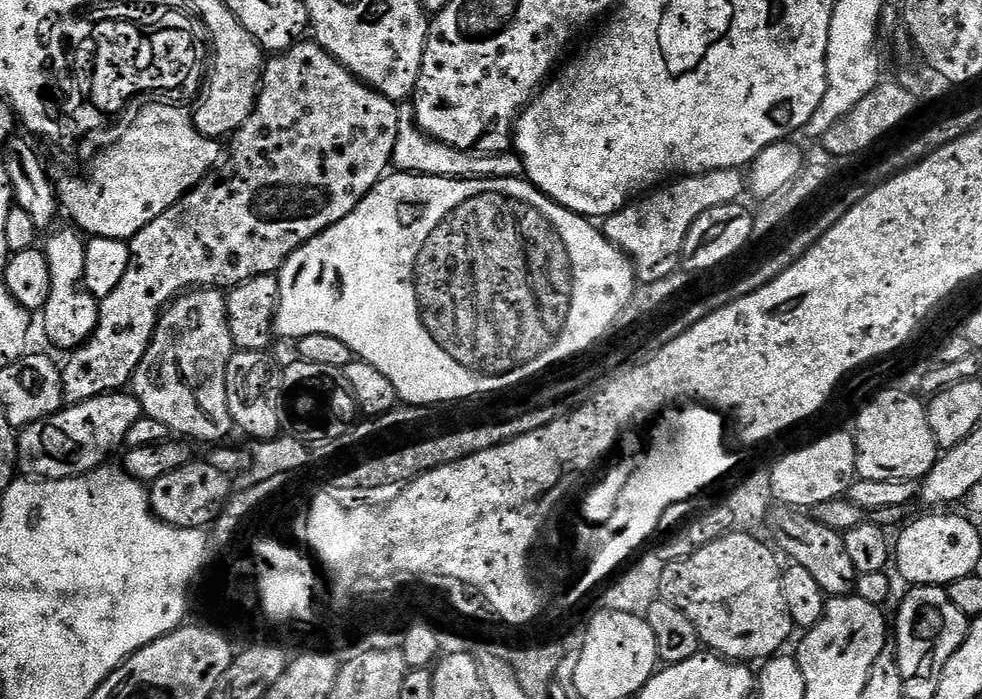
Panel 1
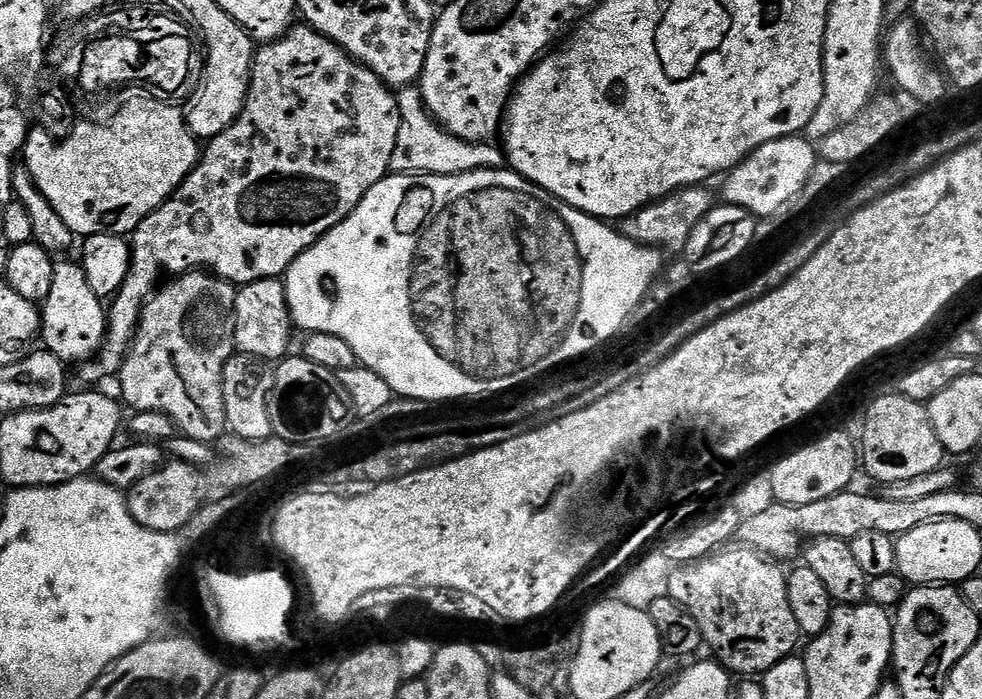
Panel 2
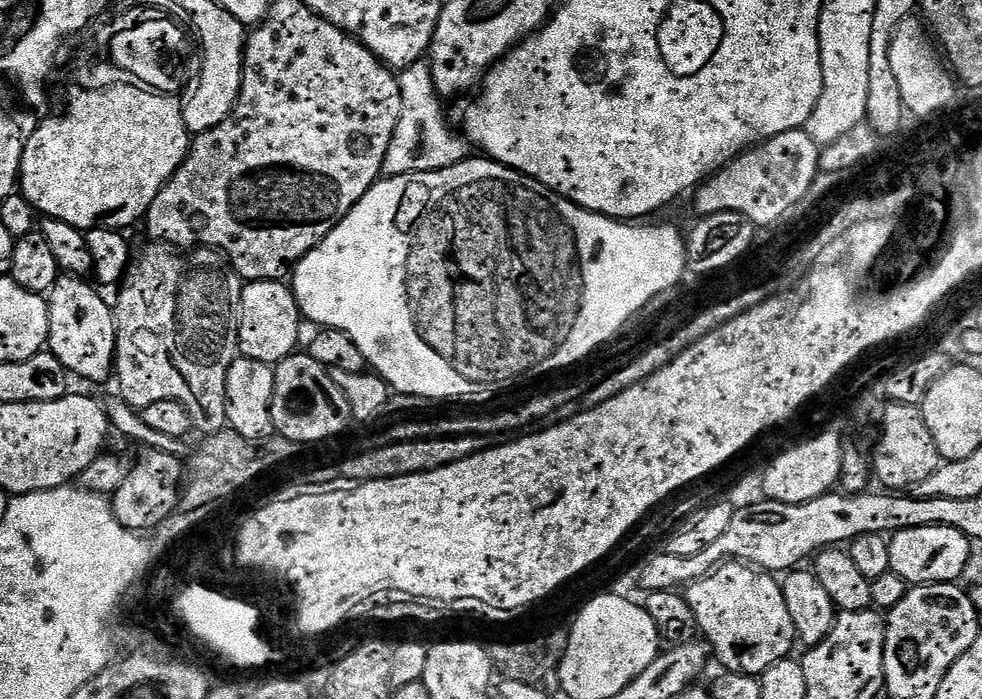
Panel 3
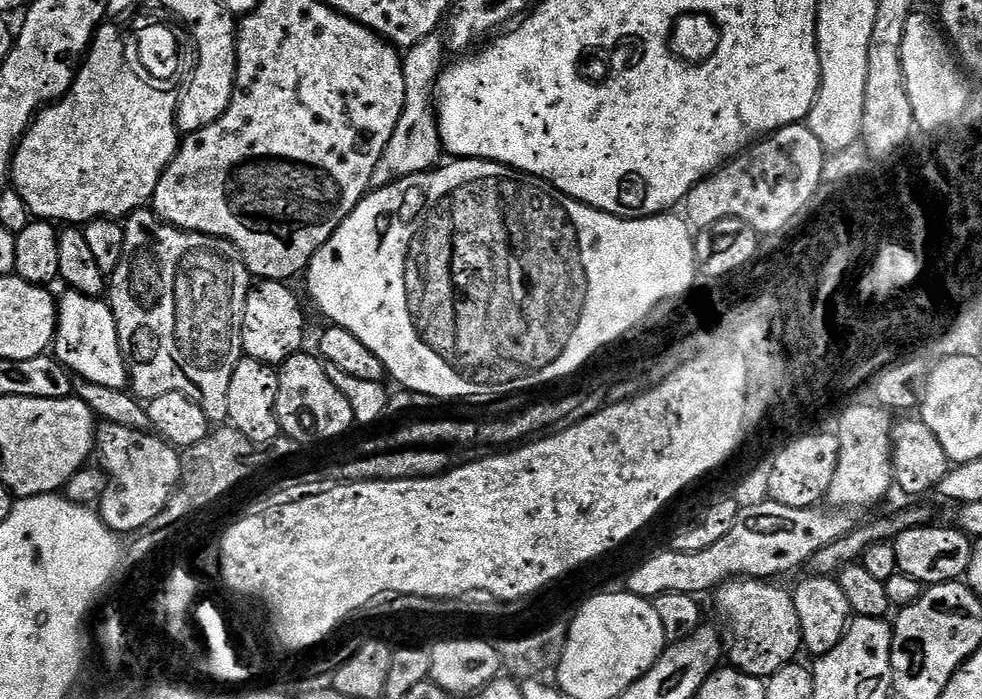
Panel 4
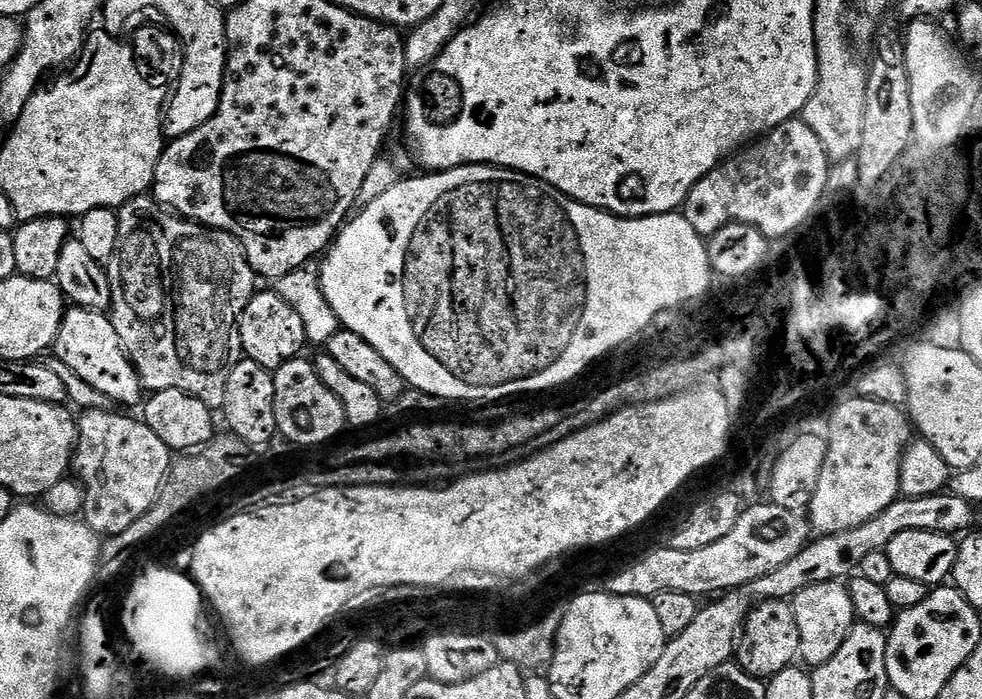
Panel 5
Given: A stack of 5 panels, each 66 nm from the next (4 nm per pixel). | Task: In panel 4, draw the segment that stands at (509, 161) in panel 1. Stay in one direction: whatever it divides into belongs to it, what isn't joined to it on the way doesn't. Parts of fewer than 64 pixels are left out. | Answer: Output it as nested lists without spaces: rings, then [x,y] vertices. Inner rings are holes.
[[[433,34],[403,53],[404,77],[406,78],[406,102],[402,110],[402,118],[398,118],[398,126],[394,130],[394,135],[390,138],[390,142],[378,162],[378,166],[374,166],[374,178],[372,179],[373,189],[385,188],[402,178],[413,176],[419,172],[431,172],[433,168],[441,163],[442,145],[440,142],[440,130],[436,126],[436,108],[434,107],[434,100],[432,104],[432,91],[435,88],[437,91],[438,81],[441,79],[442,69],[446,64],[444,52],[446,53],[445,37],[440,34]]]

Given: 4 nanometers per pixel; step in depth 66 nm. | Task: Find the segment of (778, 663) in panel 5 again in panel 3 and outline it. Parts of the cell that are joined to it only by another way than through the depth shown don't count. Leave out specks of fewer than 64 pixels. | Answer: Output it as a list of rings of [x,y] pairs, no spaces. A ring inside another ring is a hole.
[[[729,562],[720,565],[709,576],[687,585],[686,595],[690,610],[694,610],[694,618],[700,627],[699,635],[706,641],[715,663],[717,660],[725,673],[759,678],[766,670],[770,670],[770,666],[793,655],[792,647],[798,644],[794,618],[790,618],[784,589],[775,575],[743,562]]]

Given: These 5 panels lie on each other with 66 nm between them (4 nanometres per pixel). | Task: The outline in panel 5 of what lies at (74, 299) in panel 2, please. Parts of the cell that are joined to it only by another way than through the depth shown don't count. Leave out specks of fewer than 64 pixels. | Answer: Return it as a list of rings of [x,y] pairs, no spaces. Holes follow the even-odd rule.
[[[69,307],[64,313],[64,321],[60,327],[62,345],[64,344],[62,359],[66,366],[70,366],[74,373],[82,378],[82,382],[94,387],[101,394],[106,394],[115,405],[139,405],[146,389],[128,357],[128,351],[124,349],[116,324],[108,321],[108,318],[105,313],[93,312],[90,308]]]

